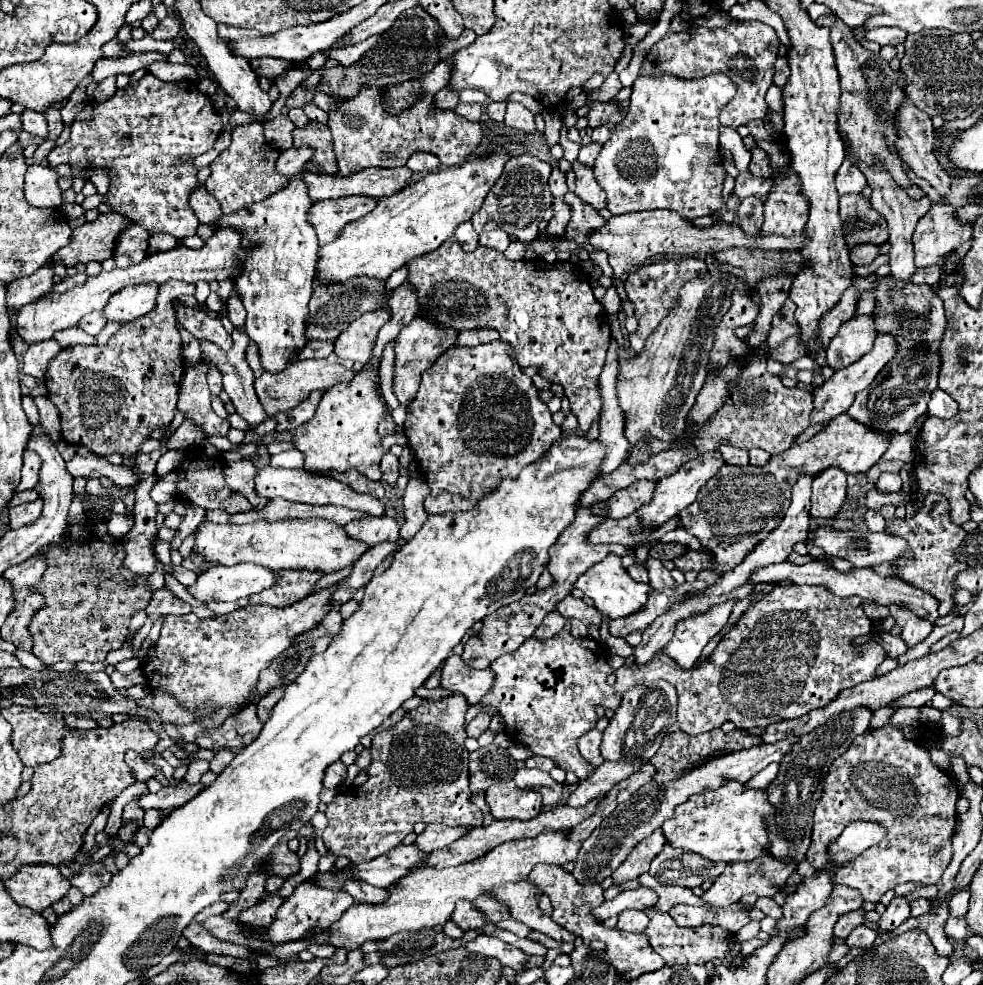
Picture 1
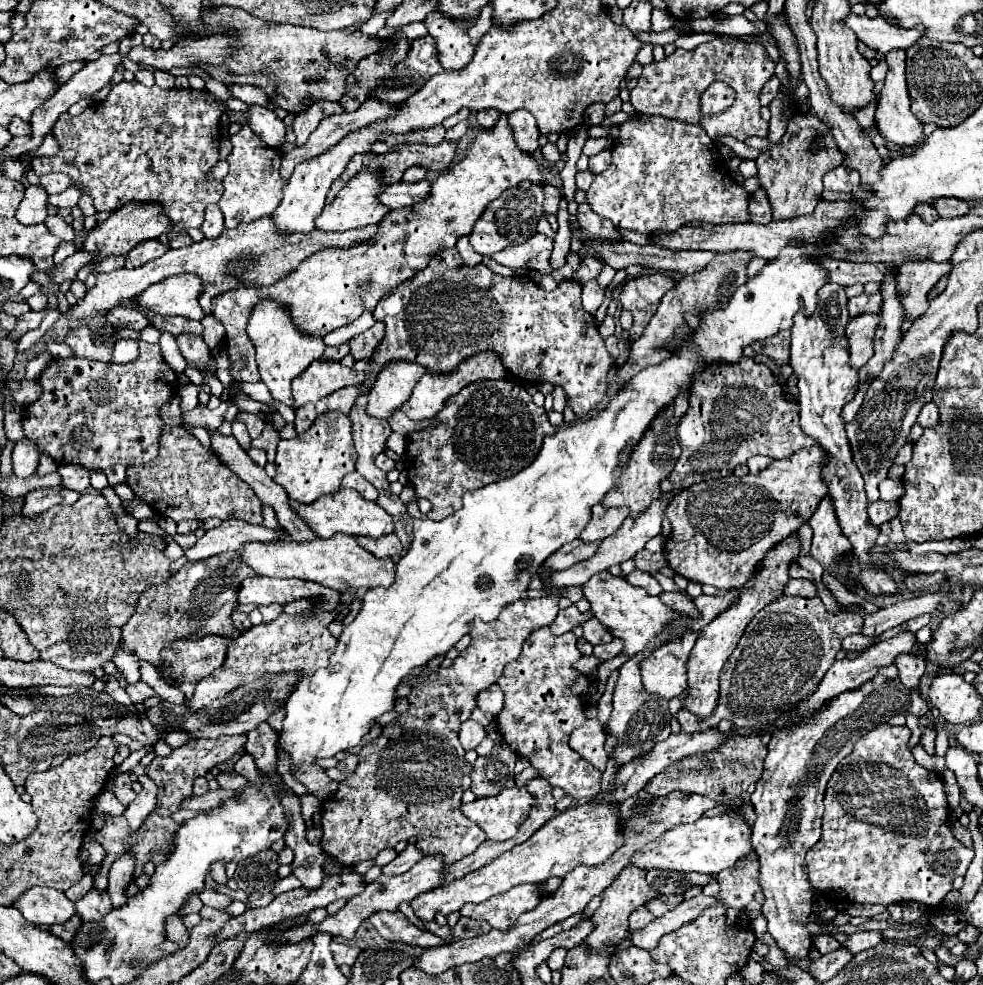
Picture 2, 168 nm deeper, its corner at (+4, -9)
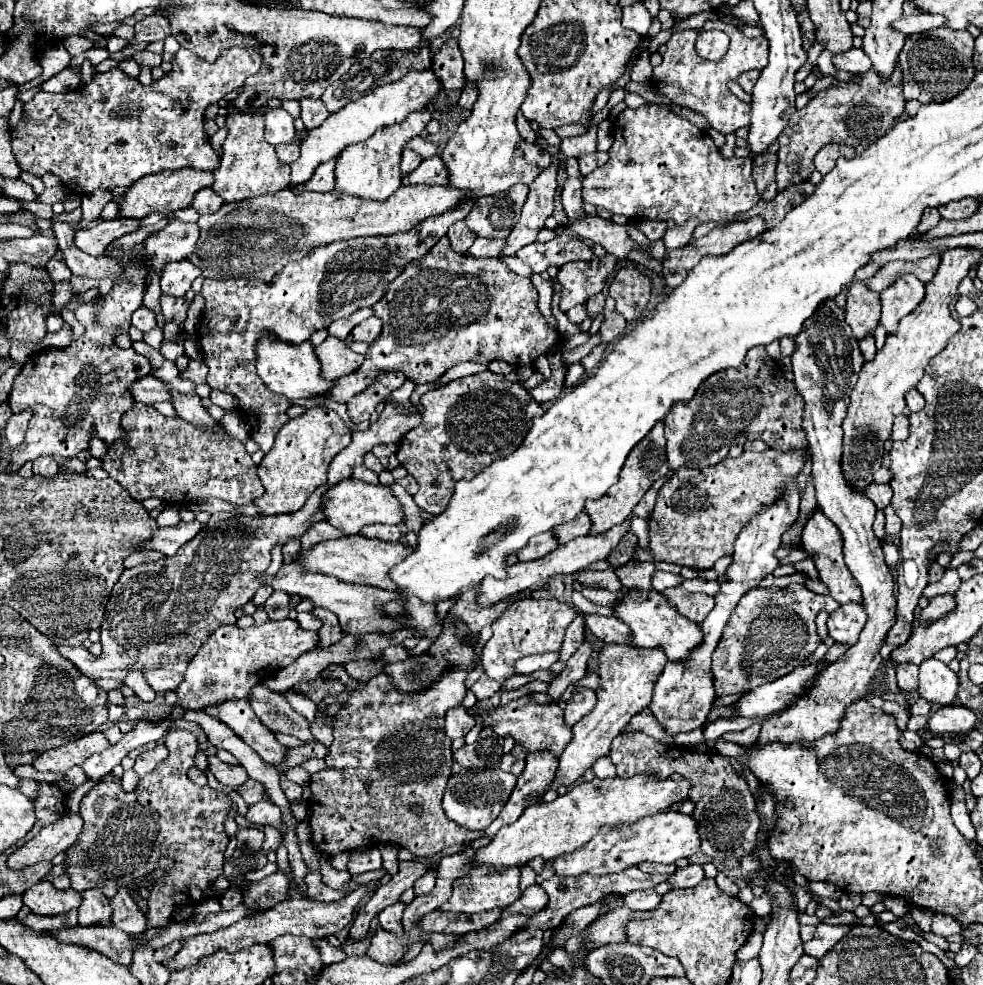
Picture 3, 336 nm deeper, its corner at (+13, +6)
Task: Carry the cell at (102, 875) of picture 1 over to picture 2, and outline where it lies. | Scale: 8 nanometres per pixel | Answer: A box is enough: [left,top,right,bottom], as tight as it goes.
[75,889,113,921]

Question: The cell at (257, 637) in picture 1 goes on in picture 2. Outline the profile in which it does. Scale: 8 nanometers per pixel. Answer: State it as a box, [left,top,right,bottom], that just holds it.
[161,635,231,701]

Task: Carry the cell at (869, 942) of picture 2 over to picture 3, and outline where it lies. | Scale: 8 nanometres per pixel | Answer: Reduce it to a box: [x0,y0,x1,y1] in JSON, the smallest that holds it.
[804,922,852,958]

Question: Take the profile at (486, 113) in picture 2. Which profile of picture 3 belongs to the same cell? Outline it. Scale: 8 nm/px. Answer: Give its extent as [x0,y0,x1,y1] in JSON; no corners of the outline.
[458,84,478,110]

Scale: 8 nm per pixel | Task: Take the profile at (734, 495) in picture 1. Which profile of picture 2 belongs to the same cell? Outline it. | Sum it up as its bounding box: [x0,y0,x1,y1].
[663,445,823,589]

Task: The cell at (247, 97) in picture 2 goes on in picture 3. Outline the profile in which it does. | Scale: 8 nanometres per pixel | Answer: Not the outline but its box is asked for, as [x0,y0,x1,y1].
[12,46,262,196]

